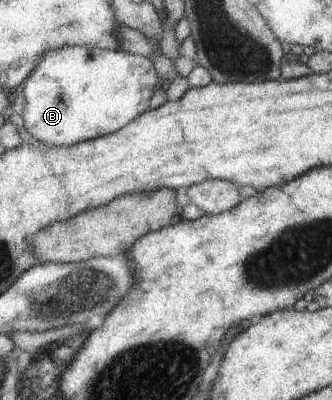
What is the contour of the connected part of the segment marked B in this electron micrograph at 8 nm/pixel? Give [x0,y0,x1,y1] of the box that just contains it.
[24,45,159,147]

